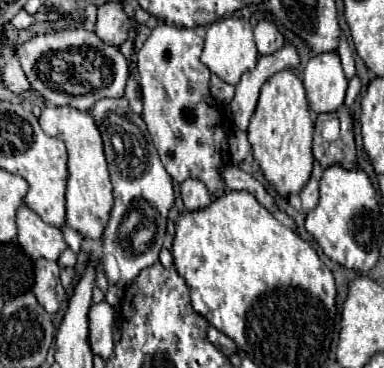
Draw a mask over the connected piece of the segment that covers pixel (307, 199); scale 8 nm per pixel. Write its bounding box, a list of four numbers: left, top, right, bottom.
[299,161,323,211]

